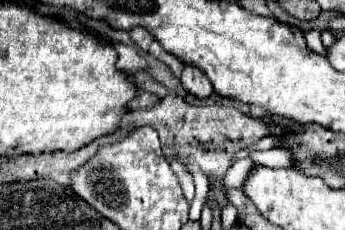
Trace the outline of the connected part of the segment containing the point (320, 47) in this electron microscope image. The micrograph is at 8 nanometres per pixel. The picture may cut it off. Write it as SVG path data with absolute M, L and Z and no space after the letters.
M308 30L308 32L304 32L304 38L306 38L308 48L312 48L314 52L318 52L320 56L326 56L326 46L322 44L318 30Z

